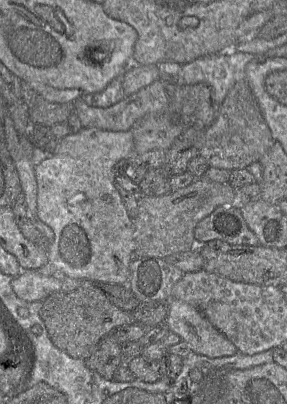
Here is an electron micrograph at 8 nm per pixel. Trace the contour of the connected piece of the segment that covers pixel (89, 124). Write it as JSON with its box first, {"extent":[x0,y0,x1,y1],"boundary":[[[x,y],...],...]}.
{"extent":[73,80,170,131],"boundary":[[[157,80],[108,108],[89,106],[82,99],[78,99],[73,102],[74,112],[83,128],[131,131],[133,125],[141,118],[162,112],[168,107],[166,84],[170,83]]]}

